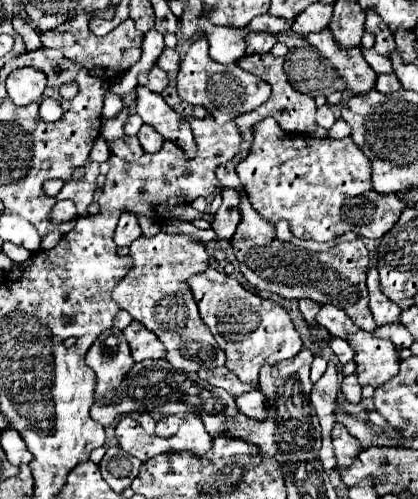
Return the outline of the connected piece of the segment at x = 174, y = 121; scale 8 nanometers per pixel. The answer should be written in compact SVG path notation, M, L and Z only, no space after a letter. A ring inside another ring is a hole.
M137 86L137 100L135 100L135 110L141 116L143 122L153 126L165 140L175 142L185 150L189 158L195 156L195 140L191 134L191 128L183 116L179 116L173 108L165 104L161 94L147 92L147 88Z

